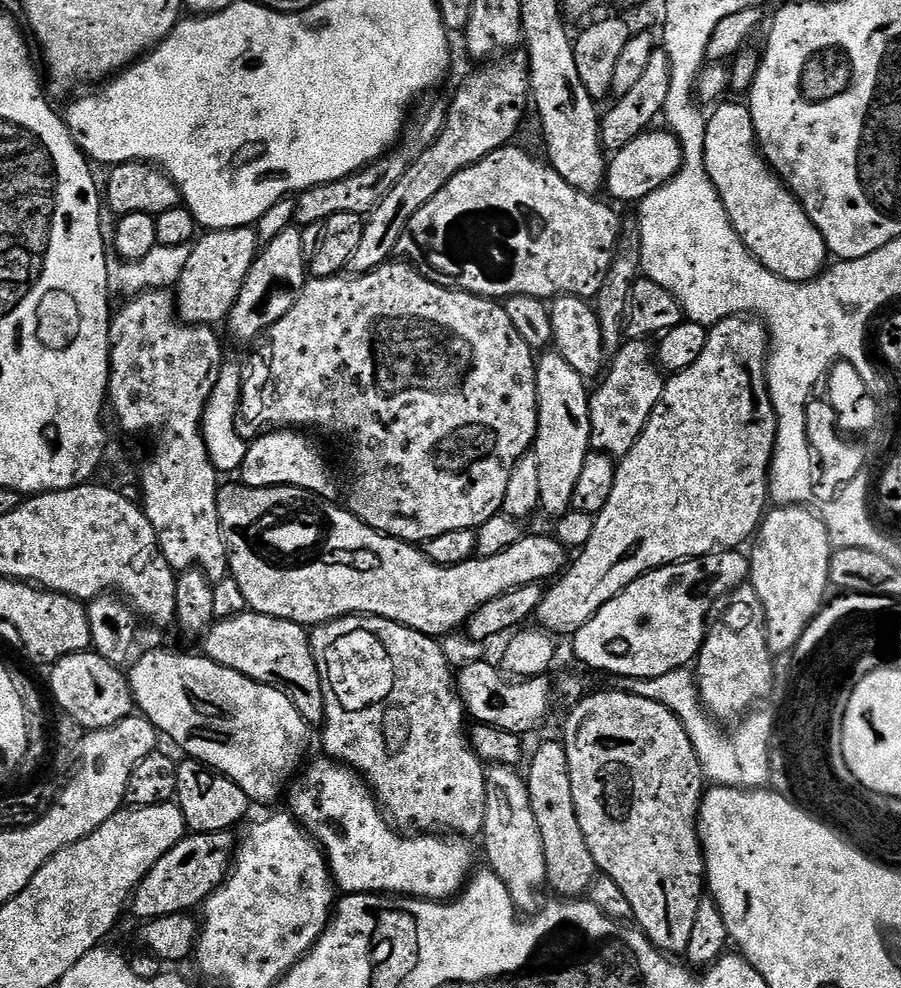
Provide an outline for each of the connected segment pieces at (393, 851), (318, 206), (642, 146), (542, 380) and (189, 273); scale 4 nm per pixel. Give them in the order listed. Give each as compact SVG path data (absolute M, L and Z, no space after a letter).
M323 759L314 761L312 765L309 763L293 779L286 800L292 803L290 811L300 821L304 831L324 849L335 887L341 893L379 892L393 896L414 896L417 900L448 902L463 892L464 885L473 875L472 863L476 860L471 839L459 834L405 834L397 830L386 819L367 780L356 769L338 760Z
M436 94L421 99L415 105L414 119L407 125L395 150L381 156L376 163L369 164L368 167L360 169L352 176L329 184L315 184L314 187L299 193L295 199L295 223L300 226L305 226L304 224L320 226L324 221L334 218L334 214L358 214L367 217L368 213L374 211L382 202L382 198L386 198L386 194L394 190L394 186L400 181L402 174L406 174L408 167L440 137L447 122L448 107L449 105L445 101L444 103L440 101Z
M656 131L643 132L641 136L634 138L634 142L622 146L622 150L611 153L608 160L606 192L613 196L611 197L613 201L645 200L651 192L664 184L669 184L680 173L680 168L684 165L684 147L680 144L680 140L672 135L671 131Z
M548 350L536 361L536 385L538 386L538 430L534 454L538 458L538 474L542 498L541 509L549 512L552 518L559 518L572 508L574 490L578 490L578 482L582 478L582 470L586 466L586 458L592 447L592 427L590 426L590 388L587 388L585 377L574 370L555 350Z
M253 227L213 229L191 247L190 259L176 283L177 314L190 325L217 325L232 312L234 302L259 255L259 233Z

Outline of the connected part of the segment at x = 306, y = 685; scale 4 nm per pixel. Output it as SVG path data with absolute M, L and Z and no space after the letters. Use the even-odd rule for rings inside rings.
M251 610L231 616L229 620L216 620L203 637L203 655L208 659L238 670L259 684L280 688L294 702L309 725L324 723L324 690L320 668L312 653L310 632L303 624L262 616Z

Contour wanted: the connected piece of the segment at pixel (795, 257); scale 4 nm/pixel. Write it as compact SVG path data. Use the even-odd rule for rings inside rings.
M721 103L715 109L717 112L708 116L706 126L704 165L712 178L712 185L718 190L736 233L756 255L758 262L762 262L762 266L778 278L795 284L807 284L825 271L829 263L826 242L814 222L810 222L804 213L799 200L777 179L766 163L757 147L754 122L747 103L728 103Z

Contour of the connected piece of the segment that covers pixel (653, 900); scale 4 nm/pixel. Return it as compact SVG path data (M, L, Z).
M617 690L617 692L596 692L593 694L585 695L583 700L579 700L577 704L567 713L568 721L564 724L564 736L562 735L562 743L566 750L566 758L568 759L568 765L570 766L570 790L574 790L574 806L576 807L576 813L578 814L578 826L582 826L582 834L586 838L586 846L590 846L590 854L594 854L594 862L597 869L607 879L612 880L622 890L622 894L626 894L626 898L630 902L632 907L631 919L634 921L635 927L639 928L641 932L648 935L653 945L659 948L661 952L665 954L676 954L672 952L680 952L680 954L687 953L690 946L690 934L694 931L694 918L698 914L698 906L700 901L705 899L706 896L706 869L704 867L704 848L700 844L700 830L698 827L698 821L700 819L700 802L704 799L704 793L706 791L706 783L704 784L704 776L706 776L706 770L701 766L698 754L694 750L694 746L690 742L690 738L682 722L672 713L672 711L666 706L662 706L658 702L654 702L650 698L642 698L636 696L632 692L626 692L623 690Z

